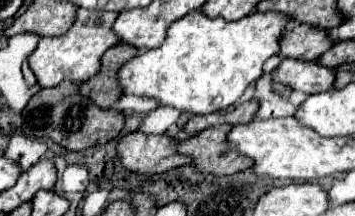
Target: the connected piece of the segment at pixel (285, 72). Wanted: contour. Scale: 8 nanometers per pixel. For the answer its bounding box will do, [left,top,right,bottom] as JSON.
[272,59,334,95]

